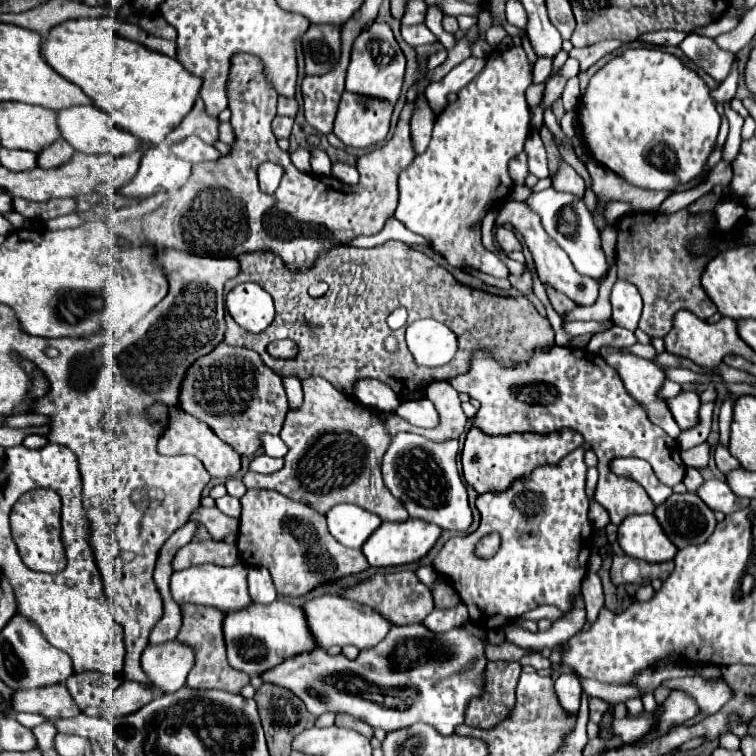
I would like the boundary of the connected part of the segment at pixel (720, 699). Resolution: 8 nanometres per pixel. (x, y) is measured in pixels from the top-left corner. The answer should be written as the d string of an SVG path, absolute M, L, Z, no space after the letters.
M682 677L682 679L670 679L670 689L682 689L694 701L698 703L698 709L704 711L704 715L712 715L724 707L728 699L732 699L732 689L720 679L720 681L704 681L700 677Z

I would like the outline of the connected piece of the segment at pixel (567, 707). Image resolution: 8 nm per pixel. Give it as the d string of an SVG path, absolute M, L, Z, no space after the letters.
M564 673L556 679L556 695L564 711L572 717L578 715L580 709L580 697L582 697L582 687L580 681L574 673Z

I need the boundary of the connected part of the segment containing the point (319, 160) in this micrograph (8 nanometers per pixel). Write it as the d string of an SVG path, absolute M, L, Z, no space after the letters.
M312 149L312 173L314 175L332 175L332 161L326 151Z

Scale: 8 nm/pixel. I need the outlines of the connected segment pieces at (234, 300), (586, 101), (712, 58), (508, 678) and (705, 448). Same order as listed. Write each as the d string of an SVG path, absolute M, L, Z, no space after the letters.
M242 283L226 295L226 309L232 319L250 333L260 333L274 319L274 301L260 285Z
M632 47L598 69L578 105L578 125L592 159L634 187L674 191L700 177L716 147L720 113L702 77L660 47Z
M688 35L682 43L680 49L686 57L690 57L698 67L702 67L708 75L712 75L716 81L724 81L734 53L722 49L718 43L714 43L712 37L702 37L702 35Z
M490 661L486 665L486 695L480 701L472 701L466 711L466 723L478 729L492 729L504 719L508 719L512 707L516 705L516 683L520 679L520 673L522 667L516 661Z
M708 443L696 445L696 447L692 447L690 451L682 453L682 461L684 461L688 467L694 467L694 469L706 467L706 465L708 465L708 457L710 457L710 445L708 445Z

